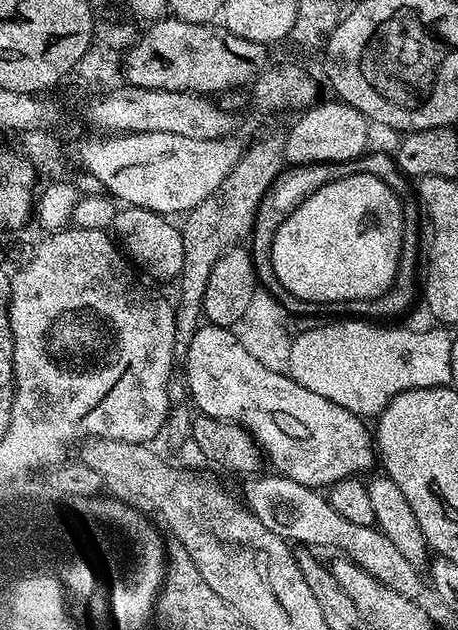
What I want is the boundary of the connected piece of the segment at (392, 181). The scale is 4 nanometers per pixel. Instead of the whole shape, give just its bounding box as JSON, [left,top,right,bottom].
[249,151,421,318]

